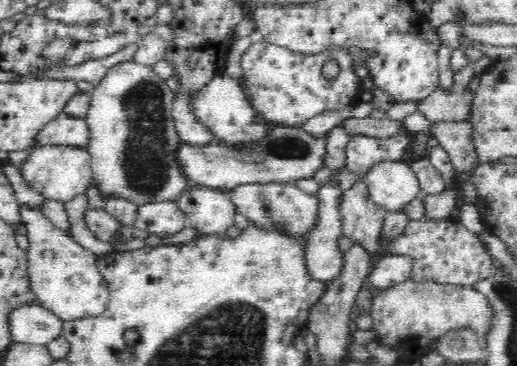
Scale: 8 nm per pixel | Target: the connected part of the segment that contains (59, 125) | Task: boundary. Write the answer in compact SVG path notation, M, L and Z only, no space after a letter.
M61 113L55 120L48 122L39 136L37 144L39 145L73 145L85 147L89 140L89 129L86 119L83 117L74 117L69 113Z

